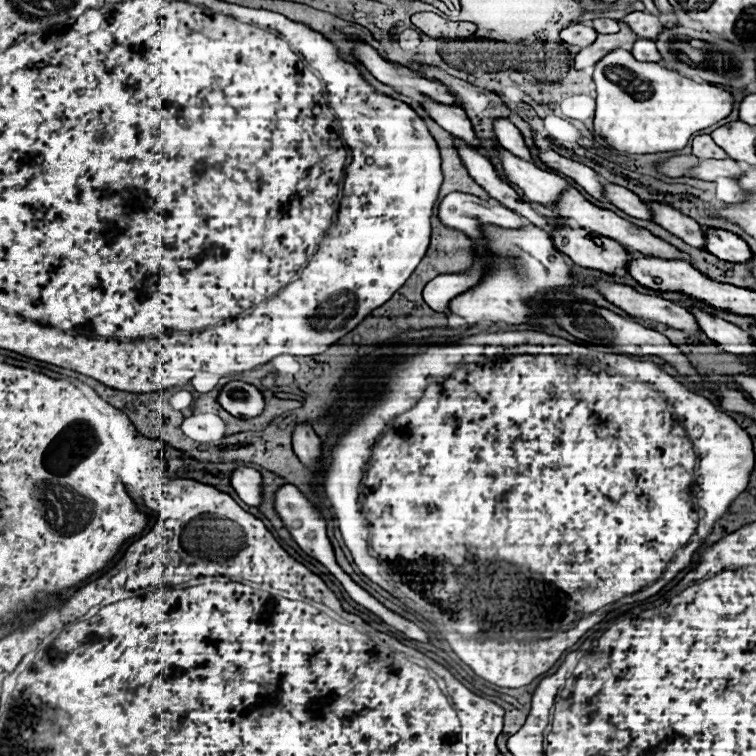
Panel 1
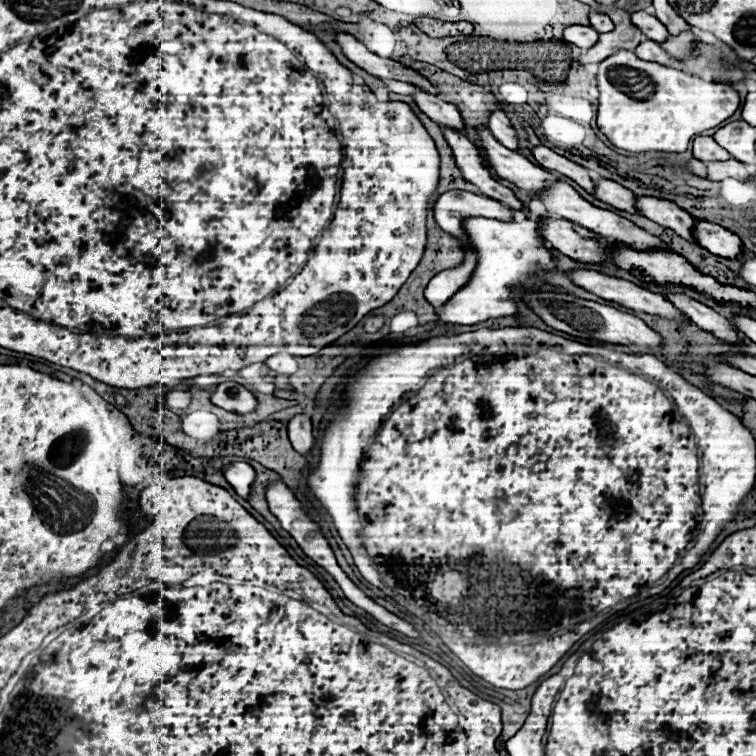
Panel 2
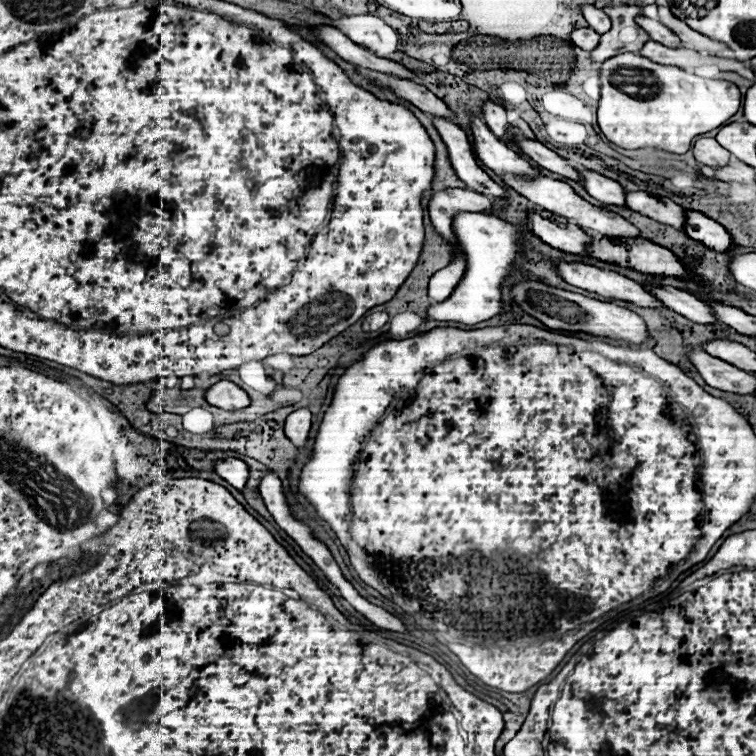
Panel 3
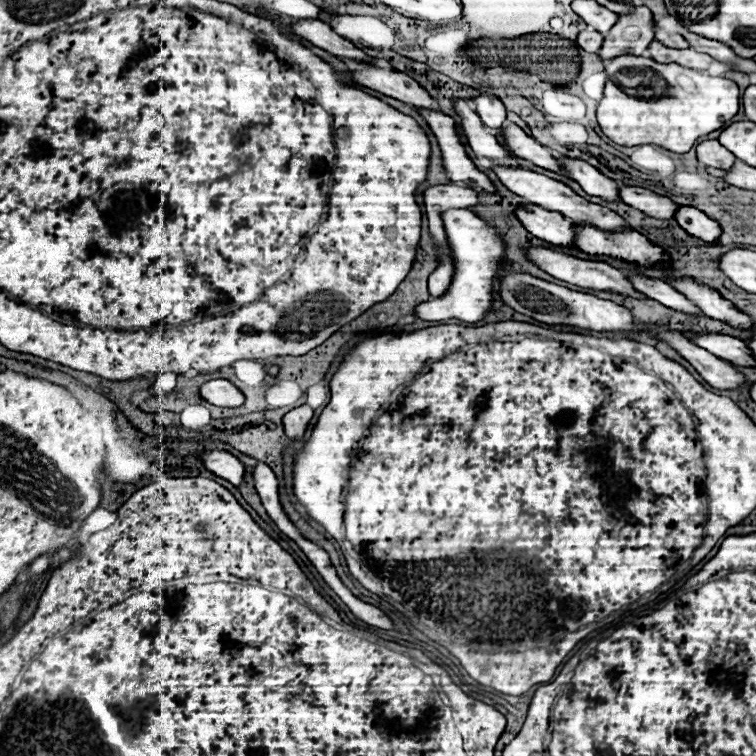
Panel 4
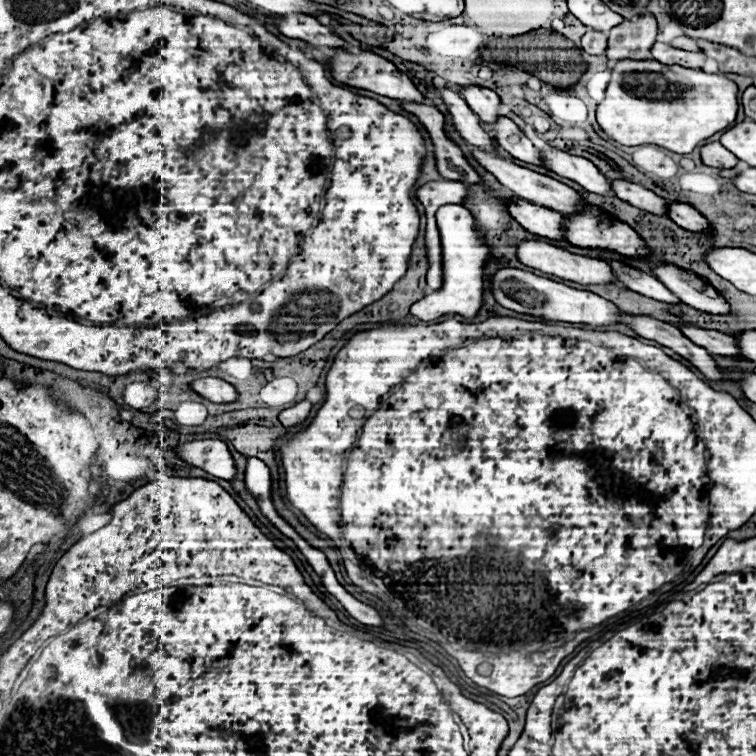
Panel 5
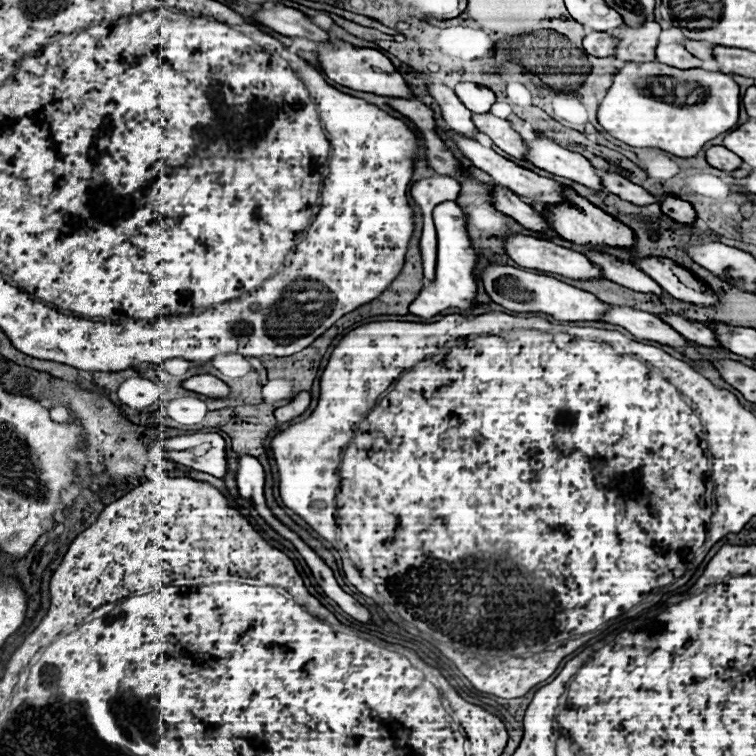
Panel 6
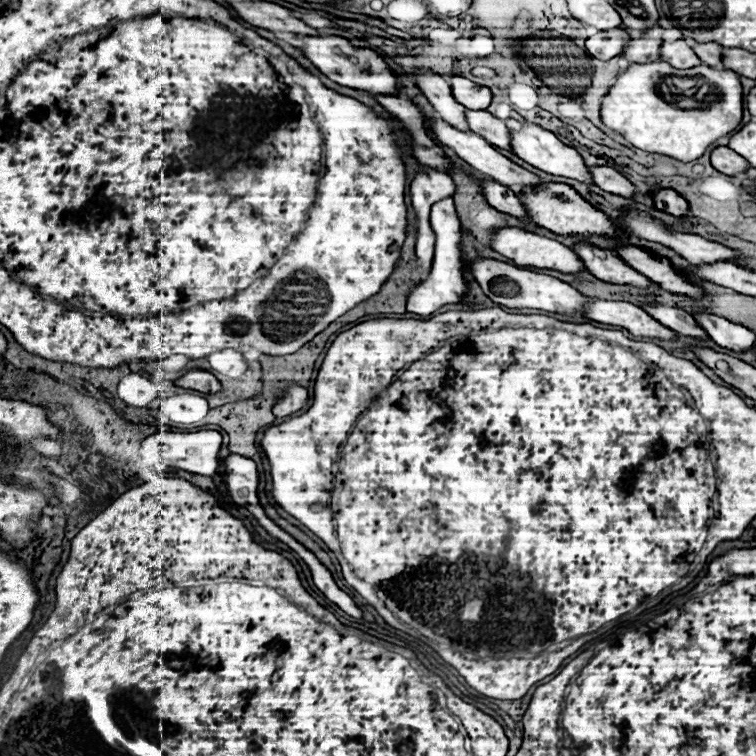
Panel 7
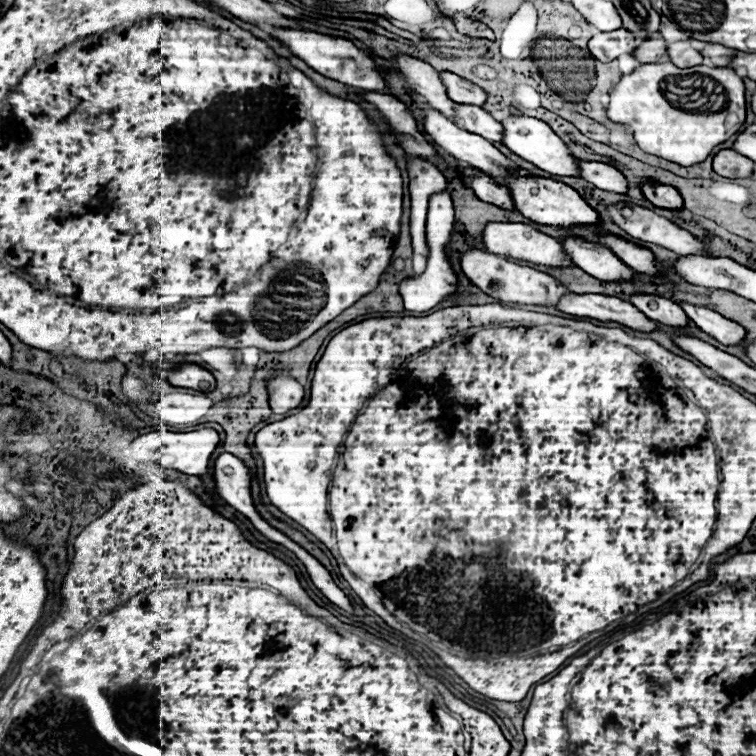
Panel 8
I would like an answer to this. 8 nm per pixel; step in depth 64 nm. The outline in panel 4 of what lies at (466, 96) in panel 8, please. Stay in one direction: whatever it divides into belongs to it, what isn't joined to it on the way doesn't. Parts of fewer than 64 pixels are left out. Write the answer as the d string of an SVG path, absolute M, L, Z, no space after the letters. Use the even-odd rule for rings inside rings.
M484 92L484 94L476 96L472 102L476 104L476 112L488 128L494 128L494 130L502 128L502 124L506 120L506 110L504 110L504 104L496 96Z

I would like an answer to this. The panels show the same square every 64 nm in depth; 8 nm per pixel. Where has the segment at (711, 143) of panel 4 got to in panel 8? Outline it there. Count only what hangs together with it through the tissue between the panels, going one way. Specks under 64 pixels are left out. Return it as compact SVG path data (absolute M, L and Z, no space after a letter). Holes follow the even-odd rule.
M720 150L714 156L714 172L724 178L748 178L754 170L754 162L746 160L734 150Z

